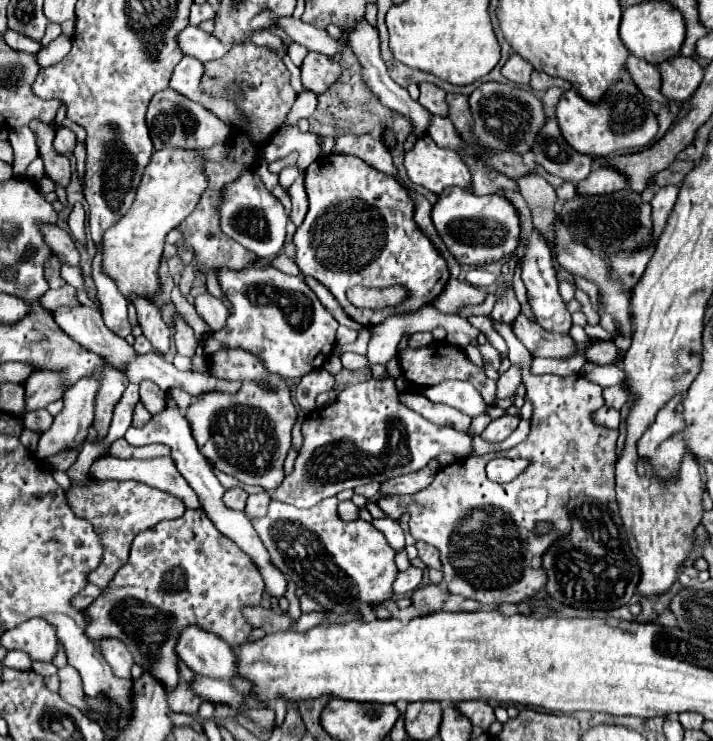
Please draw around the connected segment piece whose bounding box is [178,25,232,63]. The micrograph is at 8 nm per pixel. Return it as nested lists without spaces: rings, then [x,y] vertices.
[[[188,25],[180,35],[178,35],[178,45],[182,49],[184,55],[190,55],[202,63],[206,61],[214,61],[220,59],[232,45],[224,45],[220,43],[214,35],[204,33],[198,27]]]

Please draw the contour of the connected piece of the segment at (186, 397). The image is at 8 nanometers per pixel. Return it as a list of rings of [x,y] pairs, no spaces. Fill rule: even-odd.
[[[180,387],[172,389],[172,391],[170,391],[170,395],[172,395],[172,399],[176,401],[176,405],[178,405],[182,411],[186,411],[186,409],[188,409],[188,405],[192,403],[190,393],[186,393],[186,391],[184,391],[184,389],[180,389]]]

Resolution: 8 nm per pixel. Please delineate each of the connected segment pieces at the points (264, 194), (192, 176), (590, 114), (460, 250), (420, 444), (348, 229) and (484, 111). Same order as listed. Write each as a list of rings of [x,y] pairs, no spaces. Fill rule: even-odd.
[[[254,169],[244,171],[238,179],[222,187],[222,201],[216,211],[220,217],[220,229],[242,247],[250,249],[260,259],[274,259],[278,255],[286,237],[288,216],[282,203],[264,187]]]
[[[164,147],[164,149],[152,153],[150,163],[142,175],[140,187],[136,191],[134,205],[120,219],[120,223],[116,223],[116,227],[110,227],[106,231],[104,243],[102,243],[104,245],[104,271],[108,271],[108,275],[112,275],[116,279],[116,283],[120,283],[120,291],[124,291],[124,295],[132,295],[132,293],[138,293],[144,297],[156,295],[156,291],[160,289],[158,265],[160,265],[160,257],[164,251],[164,239],[170,229],[178,227],[196,209],[206,187],[208,187],[208,177],[204,173],[204,157],[198,151]]]
[[[632,81],[616,83],[600,103],[588,103],[576,89],[570,89],[560,97],[556,117],[568,145],[590,157],[606,157],[624,149],[642,149],[650,145],[658,133],[658,119],[650,109],[650,99],[644,97]]]
[[[448,187],[438,195],[432,221],[448,251],[460,265],[488,265],[510,257],[518,247],[520,219],[514,205],[502,195],[474,195],[470,189]]]
[[[398,359],[388,361],[386,369],[388,369],[386,381],[370,379],[370,381],[364,381],[358,385],[350,385],[338,395],[338,399],[332,405],[322,407],[322,409],[314,409],[306,417],[306,421],[302,425],[302,433],[304,433],[302,451],[296,459],[292,475],[288,475],[282,481],[282,485],[272,493],[274,499],[294,505],[294,507],[314,507],[322,499],[334,497],[344,489],[354,489],[358,485],[366,485],[372,481],[384,483],[392,477],[420,471],[420,467],[426,467],[428,461],[440,453],[454,453],[458,457],[464,457],[470,451],[470,445],[472,445],[470,435],[464,435],[460,431],[452,431],[452,427],[436,427],[434,423],[424,419],[416,411],[408,409],[400,401],[400,397],[398,397],[400,393],[394,387],[394,379],[400,375]]]
[[[326,155],[316,159],[306,169],[306,193],[310,199],[310,207],[304,223],[296,229],[292,237],[296,249],[296,265],[302,275],[310,275],[316,281],[320,281],[324,287],[328,287],[328,291],[336,297],[336,301],[340,303],[340,307],[346,311],[348,317],[352,317],[360,325],[368,325],[368,327],[380,325],[390,315],[412,313],[422,305],[432,303],[442,293],[450,277],[448,265],[444,257],[438,253],[438,249],[432,245],[432,241],[416,225],[414,203],[410,195],[404,191],[404,187],[392,175],[386,175],[370,167],[360,157],[354,155]],[[354,285],[376,287],[376,289],[404,285],[410,291],[410,297],[396,307],[386,307],[380,311],[358,309],[346,299],[346,289]]]
[[[482,83],[470,95],[470,109],[474,115],[474,137],[492,149],[510,149],[516,153],[526,153],[532,149],[536,131],[544,125],[546,113],[540,99],[524,89],[504,83]]]

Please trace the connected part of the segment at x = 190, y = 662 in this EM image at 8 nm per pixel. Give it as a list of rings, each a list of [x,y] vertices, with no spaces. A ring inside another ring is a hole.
[[[188,625],[180,631],[176,653],[194,673],[220,679],[236,679],[234,649],[200,625]]]

